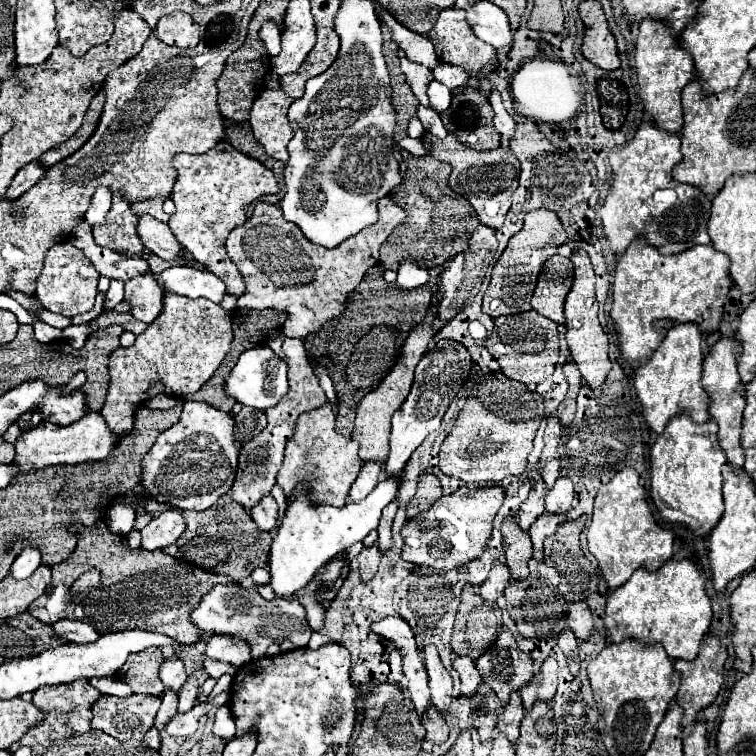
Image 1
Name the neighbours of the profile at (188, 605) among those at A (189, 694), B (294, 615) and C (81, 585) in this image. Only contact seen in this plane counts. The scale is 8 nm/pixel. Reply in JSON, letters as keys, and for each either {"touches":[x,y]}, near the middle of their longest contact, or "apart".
{"A":"apart","B":{"touches":[198,605]},"C":{"touches":[90,589]}}

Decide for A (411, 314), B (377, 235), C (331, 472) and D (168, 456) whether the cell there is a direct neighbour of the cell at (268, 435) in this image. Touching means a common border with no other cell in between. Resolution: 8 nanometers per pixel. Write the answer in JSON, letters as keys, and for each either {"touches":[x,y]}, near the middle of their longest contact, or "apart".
{"A":{"touches":[306,353]},"B":{"touches":[294,337]},"C":{"touches":[290,439]},"D":{"touches":[236,469]}}

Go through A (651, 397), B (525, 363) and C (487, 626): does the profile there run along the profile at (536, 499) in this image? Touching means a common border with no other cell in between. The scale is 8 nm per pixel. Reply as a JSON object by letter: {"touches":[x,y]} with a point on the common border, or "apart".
{"A":"apart","B":"apart","C":"apart"}

